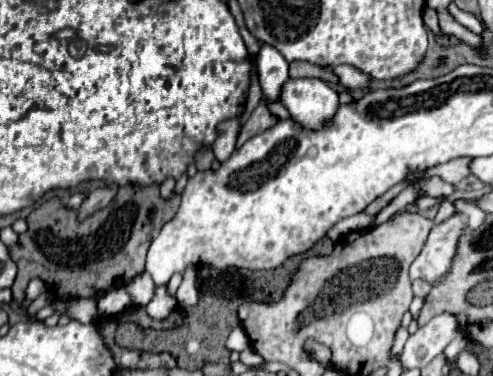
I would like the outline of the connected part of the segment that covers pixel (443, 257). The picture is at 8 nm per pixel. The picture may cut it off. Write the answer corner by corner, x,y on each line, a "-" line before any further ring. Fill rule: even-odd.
454,214
446,222
438,224
430,232
422,252
412,262
410,278
420,278
426,282
440,278
444,274
444,264
452,262
452,254
456,254
456,238
460,238
466,226
466,218
460,214

